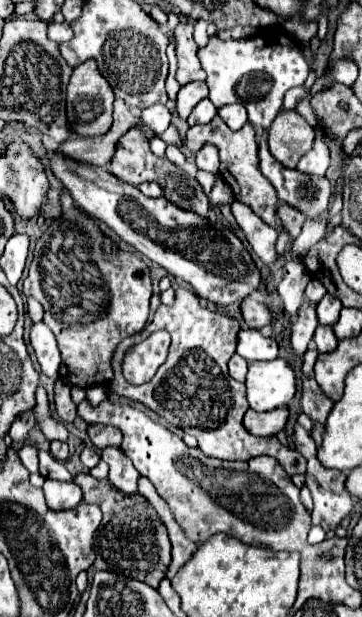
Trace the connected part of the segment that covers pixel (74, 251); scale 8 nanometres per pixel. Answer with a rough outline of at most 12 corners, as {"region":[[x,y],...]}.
{"region":[[78,213],[34,247],[24,295],[44,307],[64,379],[112,381],[144,329],[148,267]]}

